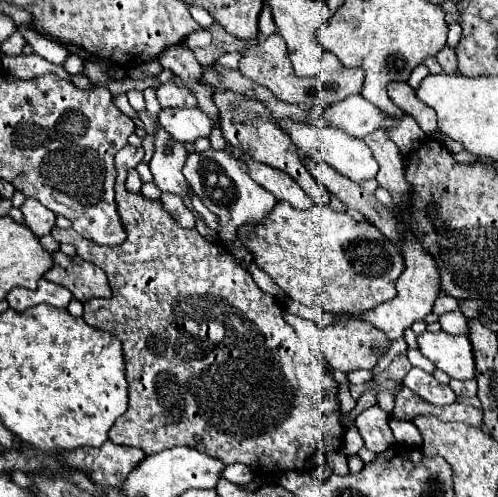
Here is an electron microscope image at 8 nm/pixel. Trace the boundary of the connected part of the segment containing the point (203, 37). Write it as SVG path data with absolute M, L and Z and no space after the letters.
M201 29L201 31L195 31L191 35L187 35L185 39L185 45L189 49L197 49L197 47L207 47L211 43L211 33L207 29Z

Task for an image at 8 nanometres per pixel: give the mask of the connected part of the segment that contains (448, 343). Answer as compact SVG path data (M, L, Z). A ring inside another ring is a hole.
M443 331L417 335L419 351L451 379L473 379L475 363L467 335L449 335Z

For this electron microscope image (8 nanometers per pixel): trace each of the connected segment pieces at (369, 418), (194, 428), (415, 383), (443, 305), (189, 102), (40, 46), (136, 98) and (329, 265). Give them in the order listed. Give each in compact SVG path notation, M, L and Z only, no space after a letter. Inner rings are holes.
M377 405L361 411L355 419L355 427L359 429L365 447L373 453L383 453L383 449L387 449L393 443L391 437L391 429L387 425L389 415L385 411L381 411Z
M125 145L117 155L115 155L115 167L117 167L117 181L115 181L115 195L117 195L117 211L119 211L119 217L121 217L121 223L123 227L127 229L127 239L121 243L121 245L115 245L115 247L103 247L103 245L97 245L85 237L79 237L73 229L59 229L55 227L51 231L53 239L57 243L69 243L75 247L77 255L97 267L101 267L107 277L109 277L109 285L113 289L113 297L111 299L89 299L85 303L85 323L93 325L95 329L101 329L101 331L109 331L113 333L121 345L123 345L123 359L125 359L125 367L127 367L127 383L129 383L129 407L127 411L115 421L115 425L111 427L109 431L109 439L117 445L127 445L127 447L139 447L143 449L147 455L153 455L153 453L159 453L163 449L169 449L169 447L175 447L175 445L187 445L187 447L193 447L201 453L207 453L209 457L215 457L219 459L223 465L231 465L231 463L245 463L249 467L253 467L257 473L261 475L277 475L277 473L283 473L283 471L305 471L311 463L311 455L315 453L322 453L322 466L326 464L326 455L329 452L338 451L343 443L344 429L339 423L339 413L335 413L339 409L339 399L337 399L337 383L331 379L331 375L327 373L327 369L321 365L319 359L315 359L313 363L307 363L299 353L301 351L301 343L297 339L297 333L283 321L281 313L283 313L283 307L281 303L261 291L255 281L251 279L249 271L241 269L235 259L231 257L229 249L219 245L219 243L209 243L205 241L197 231L189 231L189 229L181 229L169 215L167 211L161 207L159 201L145 201L141 197L141 193L129 193L125 189L125 179L127 179L127 173L129 169L133 169L135 165L139 165L143 159L143 147L131 147L131 145ZM241 379L241 385L239 389L235 389L235 381ZM333 429L335 431L341 431L341 436L333 436Z
M411 369L403 379L403 385L433 405L449 405L457 399L449 385L437 383L435 377L423 369Z
M439 293L439 297L435 299L435 307L433 307L433 313L437 315L443 315L447 311L459 311L461 305L455 301L455 297L449 297L445 293Z
M173 81L165 83L157 89L157 99L159 99L161 107L187 107L187 109L197 107L197 101L195 101L193 93L185 87L175 85Z
M19 27L19 33L23 35L23 39L35 49L35 53L39 53L41 57L45 57L47 61L55 63L55 65L65 65L67 57L73 55L69 49L65 49L63 45L47 39L47 37L41 37L39 33L35 33L33 29L25 29L25 27Z
M131 89L131 91L127 91L126 93L127 99L129 99L129 105L137 111L137 113L141 113L141 111L145 111L145 99L143 99L143 91L139 91L139 89Z
M277 201L263 221L257 225L241 225L237 235L253 255L255 265L265 271L287 297L307 307L327 313L363 313L397 297L395 283L403 271L401 253L391 245L391 241L387 241L387 237L371 227L369 221L357 223L347 213L337 213L329 205L313 205L307 211L299 211L285 201Z

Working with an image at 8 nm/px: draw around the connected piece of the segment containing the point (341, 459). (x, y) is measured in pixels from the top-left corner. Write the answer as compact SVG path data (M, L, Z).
M333 453L333 455L329 455L329 465L331 465L333 473L337 473L337 475L347 475L349 473L347 455L345 453Z

